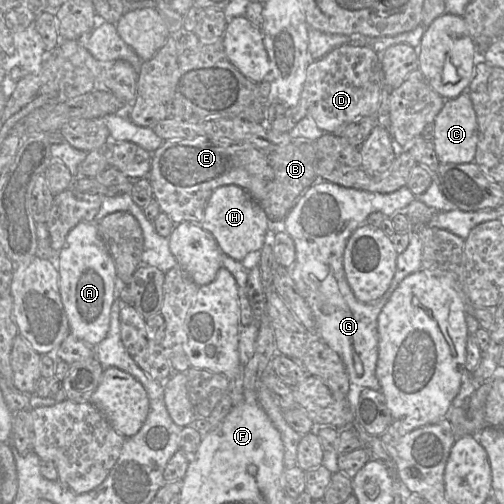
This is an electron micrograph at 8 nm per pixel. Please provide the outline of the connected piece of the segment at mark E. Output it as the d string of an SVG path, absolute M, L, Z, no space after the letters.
M202 135L164 140L152 153L147 178L161 211L175 225L183 221L201 224L206 203L216 188L236 185L246 190L252 198L253 195L262 196L262 190L273 179L273 169L267 160L267 154L251 144Z

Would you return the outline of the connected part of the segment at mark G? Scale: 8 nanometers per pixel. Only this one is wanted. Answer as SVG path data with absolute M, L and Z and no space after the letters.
M318 180L301 195L286 215L281 227L290 235L295 244L295 261L286 269L314 315L315 334L341 357L350 384L376 391L381 389L375 373L378 358L378 316L395 289L388 292L383 299L371 303L362 303L357 300L345 277L343 253L351 234L366 223L366 218L370 213L379 211L386 217L391 217L395 212L404 212L413 200L415 200L415 195L407 186L391 193L378 193Z

